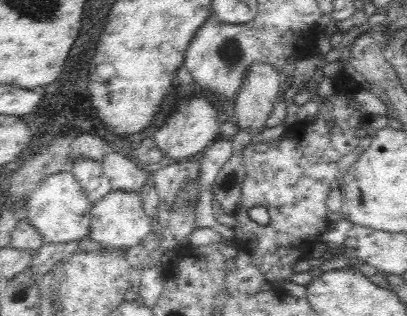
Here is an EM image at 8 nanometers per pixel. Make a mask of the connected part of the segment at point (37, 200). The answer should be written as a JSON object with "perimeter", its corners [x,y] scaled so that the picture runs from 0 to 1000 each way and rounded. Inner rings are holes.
{"perimeter":[[[157,538],[96,566],[91,585],[66,627],[66,690],[93,725],[108,766],[197,763],[221,741],[226,642],[172,541]]]}

